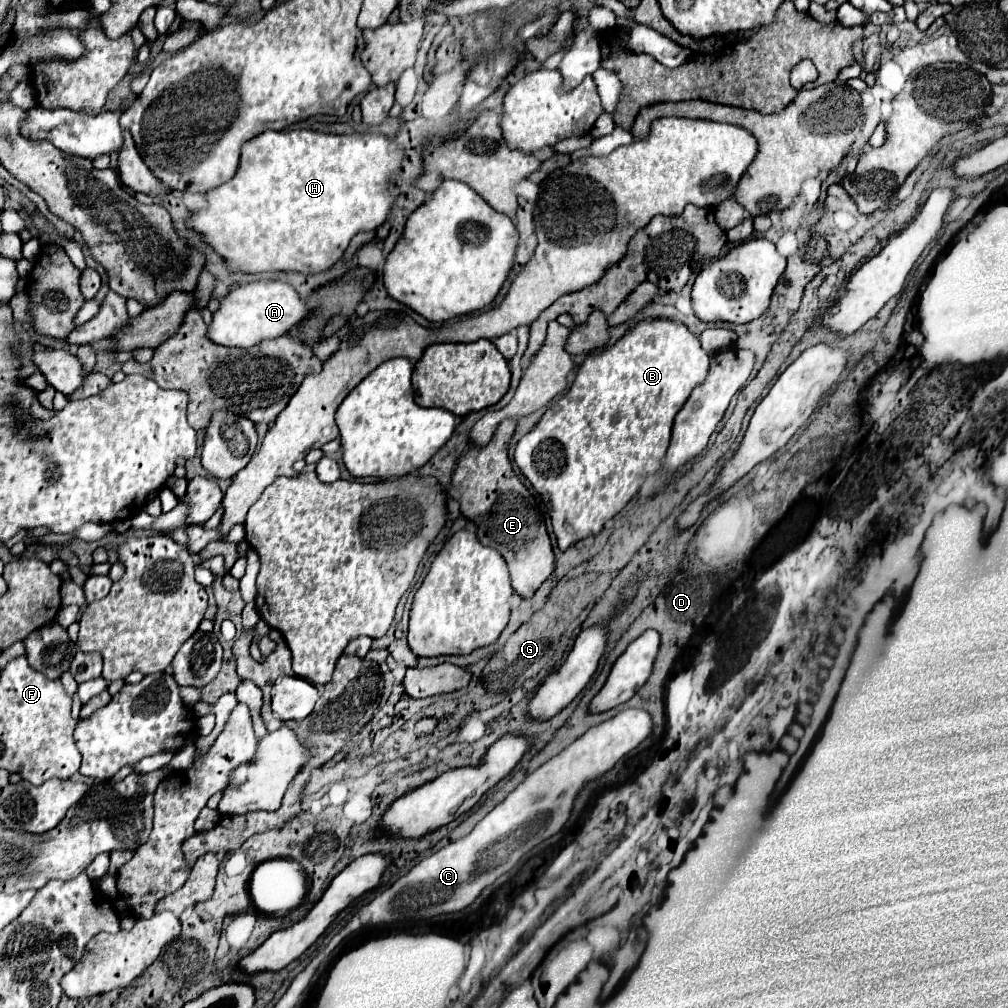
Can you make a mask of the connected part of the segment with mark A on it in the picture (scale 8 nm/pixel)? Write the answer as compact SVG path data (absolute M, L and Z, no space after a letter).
M252 281L248 285L232 289L212 315L206 337L224 347L252 347L264 339L276 339L290 331L292 325L308 315L306 303L298 293L282 281Z

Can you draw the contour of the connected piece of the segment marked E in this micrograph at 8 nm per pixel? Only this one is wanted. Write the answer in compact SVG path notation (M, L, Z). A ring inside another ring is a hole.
M506 419L498 425L492 441L474 451L476 463L472 465L472 449L458 461L452 487L448 495L460 503L460 511L466 519L476 525L476 535L482 545L494 547L508 563L512 589L520 597L532 597L534 591L552 575L554 571L554 553L552 543L546 531L546 523L542 523L542 515L538 507L530 507L532 495L516 477L510 459L506 457L510 437L514 433L514 419Z

